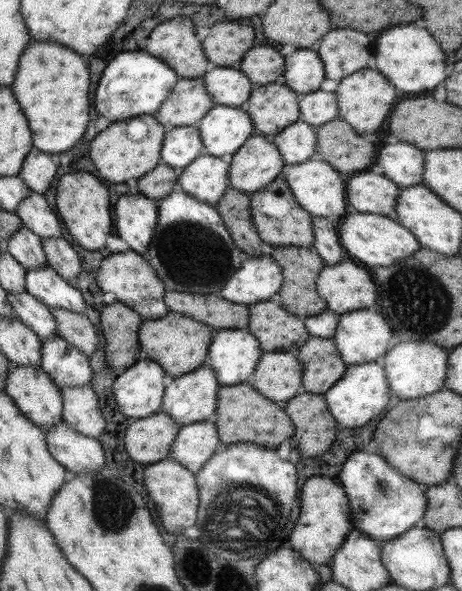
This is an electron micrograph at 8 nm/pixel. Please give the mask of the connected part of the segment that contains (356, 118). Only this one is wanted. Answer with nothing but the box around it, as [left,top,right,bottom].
[334,69,397,136]

